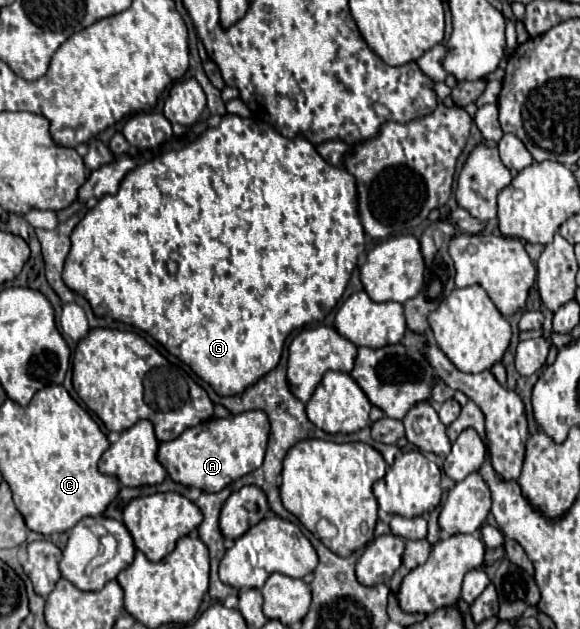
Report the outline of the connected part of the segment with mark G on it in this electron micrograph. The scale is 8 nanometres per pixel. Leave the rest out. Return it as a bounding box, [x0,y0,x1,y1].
[64,114,364,396]

